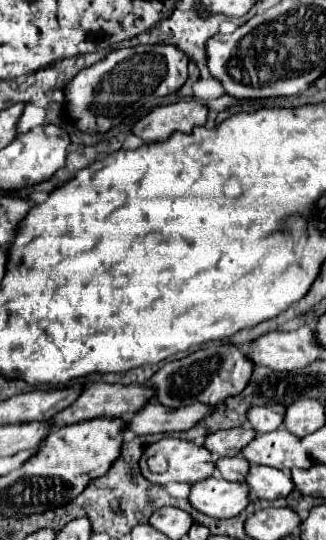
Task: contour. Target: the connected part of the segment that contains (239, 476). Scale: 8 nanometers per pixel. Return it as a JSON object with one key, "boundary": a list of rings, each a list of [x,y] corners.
{"boundary":[[[225,457],[215,461],[215,469],[227,481],[243,481],[245,473],[249,471],[249,463],[243,457]]]}

